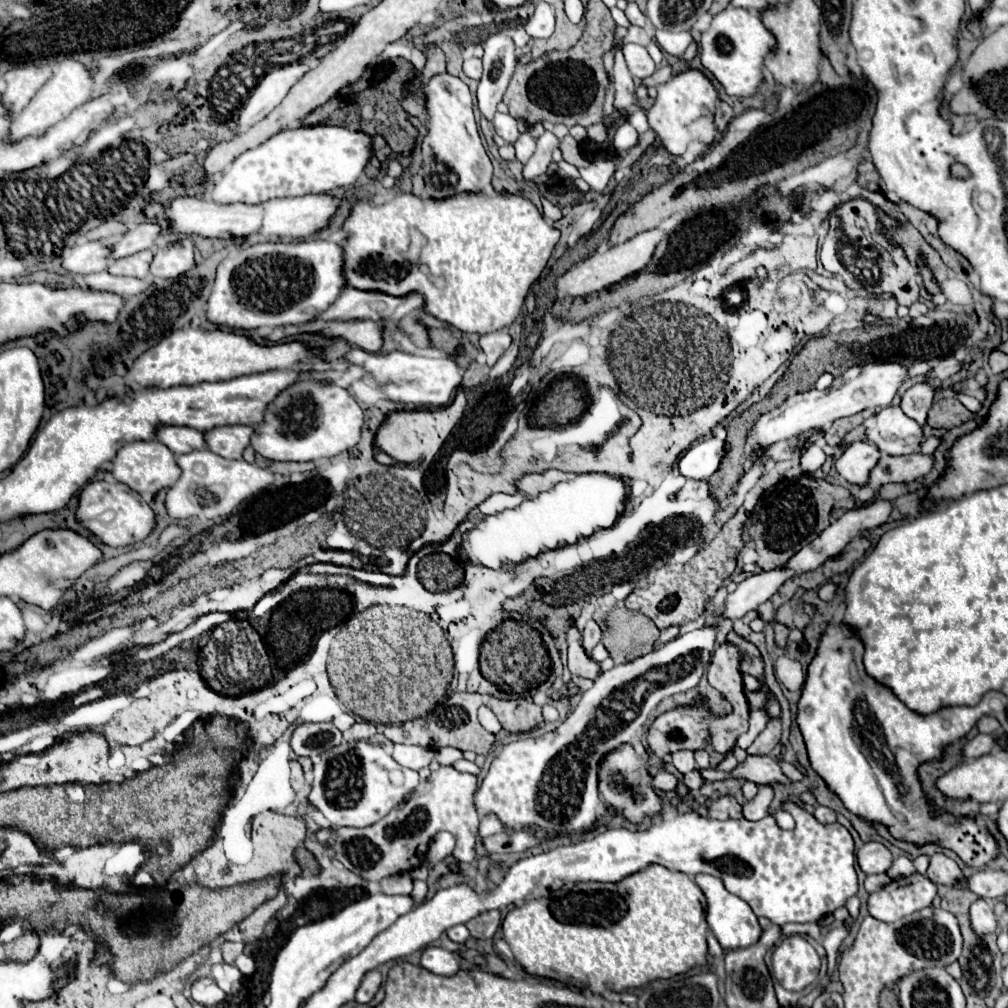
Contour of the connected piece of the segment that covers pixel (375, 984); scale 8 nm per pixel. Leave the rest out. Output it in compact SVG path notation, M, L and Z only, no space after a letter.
M378 970L368 972L368 974L364 976L358 992L356 992L356 1002L358 1002L358 1004L370 1004L370 1000L374 998L374 994L376 994L378 988L380 988L380 982L382 982L382 978L380 978L380 972L378 972Z

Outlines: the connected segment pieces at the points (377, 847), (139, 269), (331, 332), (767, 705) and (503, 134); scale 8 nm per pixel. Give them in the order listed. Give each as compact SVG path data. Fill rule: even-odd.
M438 768L430 774L426 782L420 782L416 790L406 798L404 804L394 808L388 816L368 828L340 828L336 832L320 830L316 838L320 842L328 842L330 836L336 838L334 852L336 858L354 874L368 882L380 882L382 878L410 872L412 868L420 866L426 858L426 850L430 840L442 828L454 834L458 842L458 862L472 862L476 852L476 836L478 836L478 822L480 816L474 808L474 794L476 794L476 776L458 772L456 768Z
M142 250L132 256L114 260L108 266L108 272L114 276L132 276L132 278L146 278L150 274L150 262L152 262L152 250Z
M364 320L364 322L308 322L300 326L282 326L274 328L272 334L266 336L268 342L282 342L288 336L296 334L322 334L326 338L342 338L354 346L360 346L368 352L380 352L382 348L382 324Z
M770 690L766 692L766 698L764 698L762 708L766 710L766 716L768 718L780 718L780 702L778 702L778 698Z
M496 112L496 116L492 118L492 126L494 126L494 132L500 138L504 138L508 144L514 144L514 140L518 138L518 122L510 114Z

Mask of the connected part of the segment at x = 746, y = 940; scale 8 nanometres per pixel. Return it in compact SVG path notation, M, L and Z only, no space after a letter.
M700 874L696 876L696 884L700 886L700 890L706 896L708 902L708 910L706 910L706 922L708 928L712 930L712 934L716 936L716 940L720 942L722 950L738 950L738 948L748 948L752 944L756 944L762 936L762 926L758 924L756 914L752 912L752 908L740 900L736 894L728 892L722 884L720 878L716 876L708 876L708 874Z

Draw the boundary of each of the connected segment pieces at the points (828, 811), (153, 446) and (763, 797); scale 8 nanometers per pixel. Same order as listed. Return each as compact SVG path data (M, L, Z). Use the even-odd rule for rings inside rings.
M816 806L814 816L816 816L820 822L824 822L824 824L836 822L836 812L834 812L832 808L828 808L828 806Z
M154 438L142 442L130 442L122 446L112 460L110 472L118 482L130 486L138 494L156 494L158 490L172 486L180 478L180 468L174 462L174 454Z
M760 784L758 794L742 806L744 808L744 818L748 818L748 820L764 818L768 814L768 806L770 806L772 798L774 798L772 786L770 784Z

